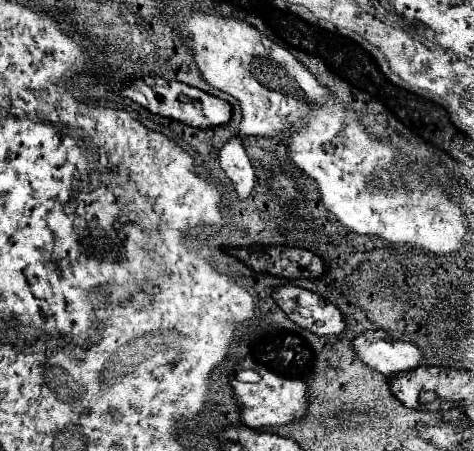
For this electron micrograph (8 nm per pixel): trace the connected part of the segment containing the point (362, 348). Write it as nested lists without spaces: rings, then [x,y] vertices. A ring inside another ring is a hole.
[[[366,332],[358,336],[354,342],[354,350],[358,358],[382,372],[384,376],[396,376],[400,372],[410,372],[414,368],[420,368],[426,360],[426,354],[422,348],[410,344],[410,342],[398,342],[392,340],[386,332]]]

